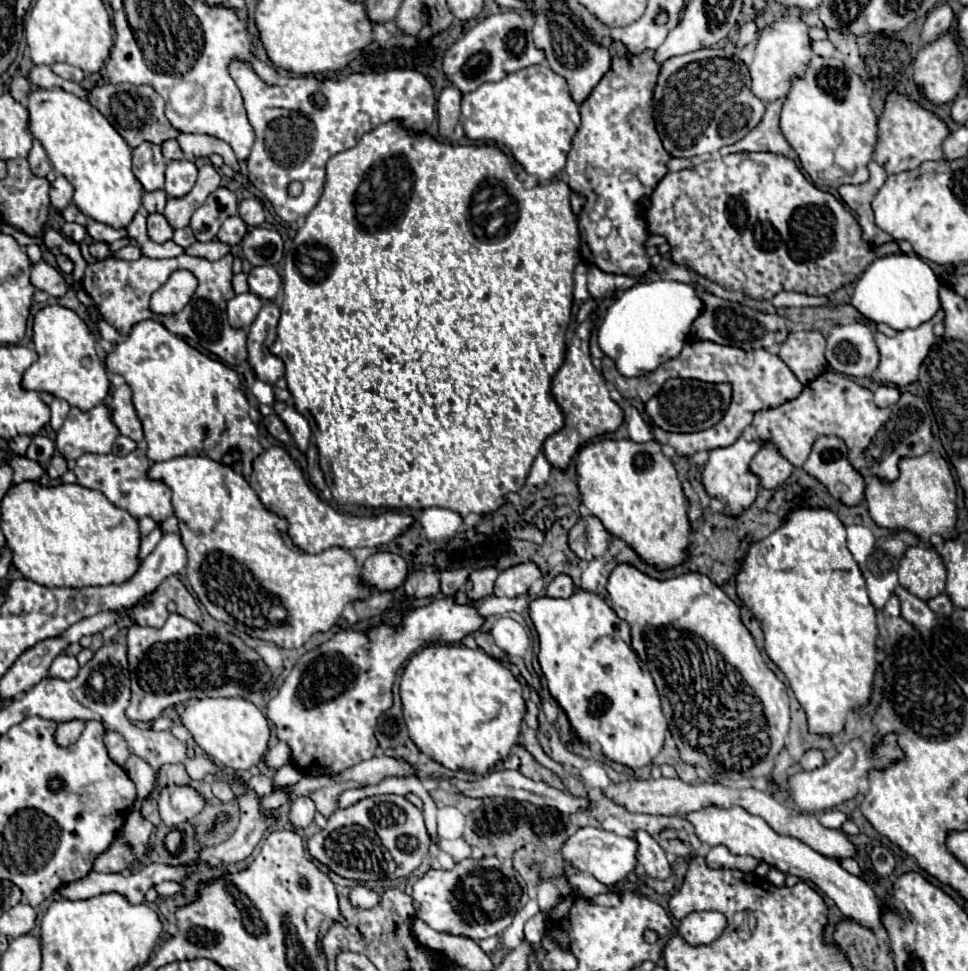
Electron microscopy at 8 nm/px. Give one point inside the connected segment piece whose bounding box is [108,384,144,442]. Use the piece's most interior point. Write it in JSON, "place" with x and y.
{"place":[122,413]}

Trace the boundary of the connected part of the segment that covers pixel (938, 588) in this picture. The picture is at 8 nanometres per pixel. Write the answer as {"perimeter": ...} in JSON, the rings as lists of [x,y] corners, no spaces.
{"perimeter":[[[912,546],[900,560],[898,578],[910,594],[922,600],[930,600],[944,592],[946,568],[934,548]]]}

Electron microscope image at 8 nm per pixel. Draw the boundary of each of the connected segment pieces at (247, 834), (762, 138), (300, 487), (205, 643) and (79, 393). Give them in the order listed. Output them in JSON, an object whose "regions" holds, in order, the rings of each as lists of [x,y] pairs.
{"regions":[[[[246,789],[242,796],[236,796],[236,802],[240,806],[240,826],[236,834],[222,844],[200,850],[198,860],[206,862],[210,868],[246,860],[274,822],[272,814],[260,811],[261,799],[252,790]]],[[[780,98],[778,102],[772,102],[766,108],[766,114],[760,120],[760,124],[754,130],[750,130],[740,142],[736,142],[732,146],[724,146],[720,150],[720,154],[734,154],[734,152],[772,152],[772,154],[788,156],[790,144],[786,142],[786,138],[782,136],[780,128],[778,128],[782,102],[784,102],[784,98]]],[[[272,446],[254,460],[248,482],[258,494],[260,502],[270,512],[278,514],[280,518],[286,518],[288,536],[300,550],[308,554],[318,554],[332,546],[338,546],[344,550],[364,548],[364,546],[376,548],[400,536],[414,522],[412,516],[406,516],[400,512],[384,512],[380,516],[348,516],[348,514],[336,512],[334,508],[330,508],[326,502],[318,498],[312,486],[304,480],[302,470],[292,462],[292,458],[282,446]]],[[[170,614],[166,624],[158,630],[130,626],[126,634],[126,650],[128,650],[128,668],[132,680],[132,700],[126,710],[130,720],[152,722],[166,710],[168,706],[186,702],[190,698],[248,698],[254,692],[264,692],[270,688],[272,672],[260,658],[256,650],[246,646],[242,638],[228,634],[228,642],[212,638],[206,630],[202,630],[196,622],[180,616]]],[[[46,306],[34,316],[32,342],[38,360],[24,372],[22,388],[34,392],[48,392],[54,398],[66,400],[70,406],[88,412],[90,408],[104,402],[110,382],[106,368],[96,354],[96,338],[88,326],[76,316],[76,312],[64,306]]]]}

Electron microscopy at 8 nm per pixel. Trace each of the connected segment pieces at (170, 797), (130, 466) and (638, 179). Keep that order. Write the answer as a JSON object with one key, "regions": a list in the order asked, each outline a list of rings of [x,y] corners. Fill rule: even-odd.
{"regions":[[[[166,786],[158,798],[160,816],[168,828],[176,828],[204,808],[204,798],[190,786]]],[[[136,448],[134,452],[130,452],[126,456],[84,454],[82,458],[76,460],[74,474],[76,474],[80,486],[102,492],[114,506],[130,512],[136,520],[150,516],[156,524],[160,524],[174,512],[172,502],[170,502],[172,494],[166,484],[154,482],[148,478],[148,468],[150,468],[150,460],[146,458],[146,452]]],[[[648,50],[638,56],[624,54],[622,58],[614,58],[610,70],[594,88],[594,94],[580,106],[582,124],[572,138],[572,150],[564,170],[570,176],[568,186],[588,198],[578,218],[580,254],[602,272],[638,278],[650,270],[650,260],[644,254],[648,234],[640,206],[668,172],[666,162],[670,160],[650,114],[658,70],[660,64],[650,58]],[[602,218],[612,222],[612,230],[606,238],[596,236],[596,226]]]]}

